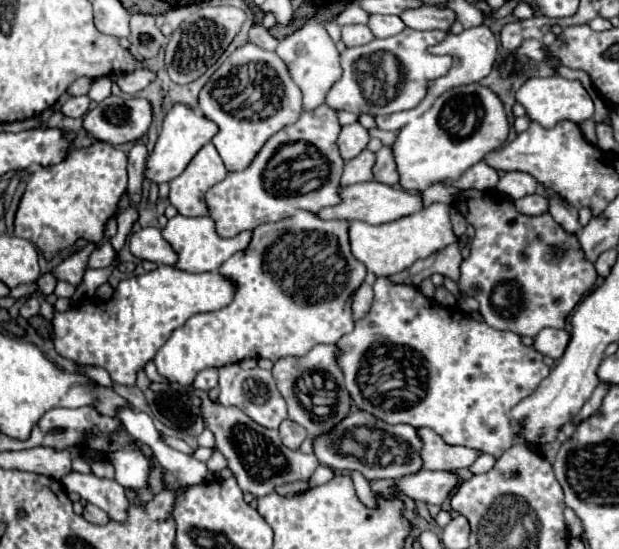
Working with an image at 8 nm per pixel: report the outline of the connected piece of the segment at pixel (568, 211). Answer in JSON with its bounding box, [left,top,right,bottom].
[549,197,583,235]

